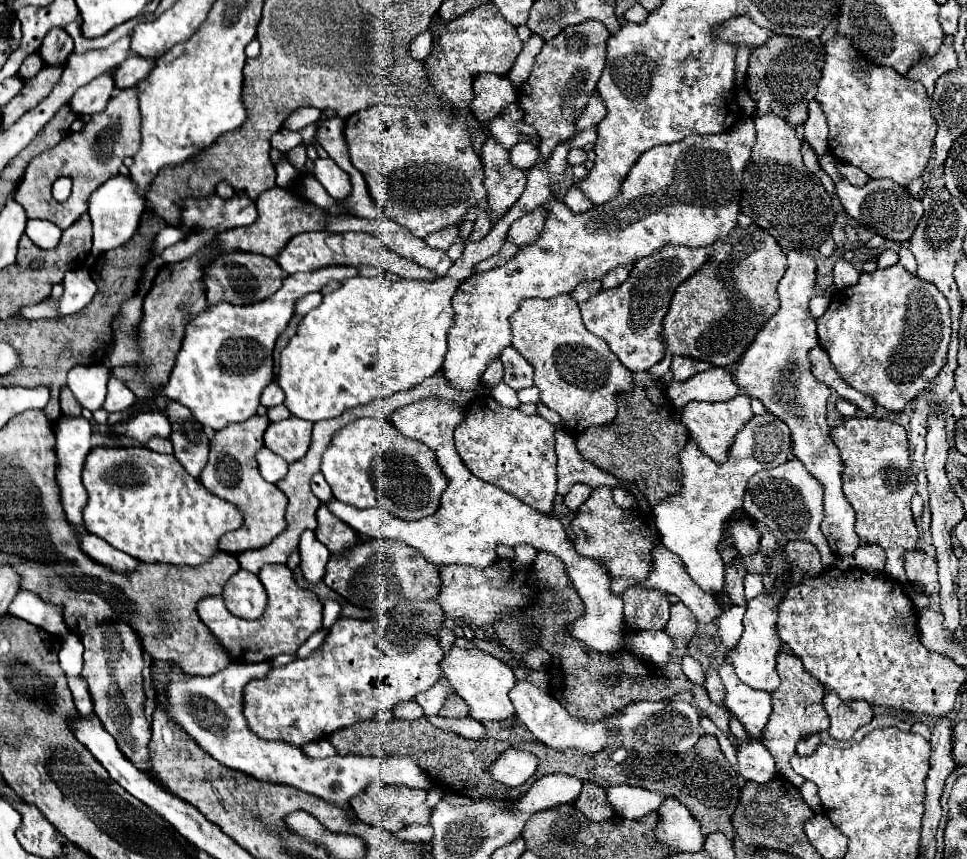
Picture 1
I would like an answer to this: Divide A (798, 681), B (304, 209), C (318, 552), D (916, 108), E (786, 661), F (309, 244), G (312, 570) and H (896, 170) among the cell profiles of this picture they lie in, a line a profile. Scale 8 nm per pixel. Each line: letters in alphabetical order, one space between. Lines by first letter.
A E
B
C G
D H
F

